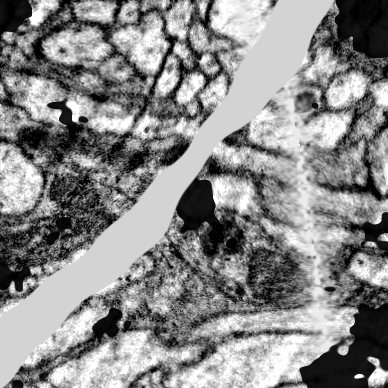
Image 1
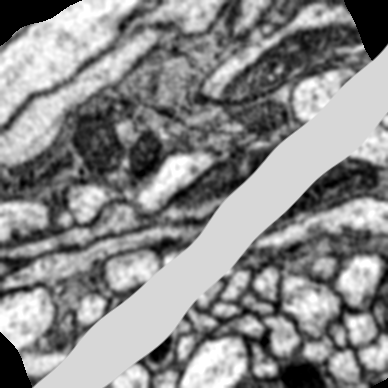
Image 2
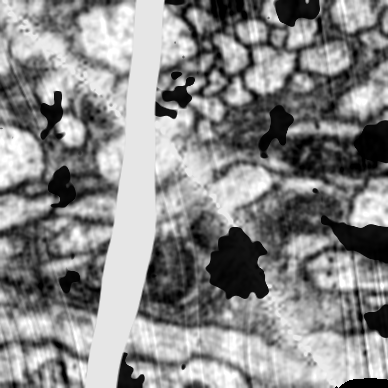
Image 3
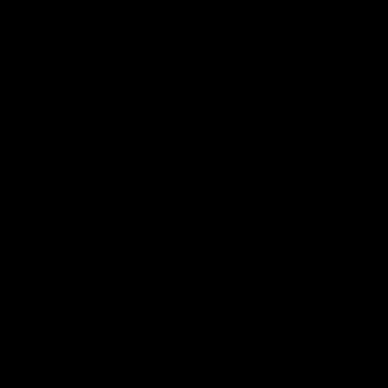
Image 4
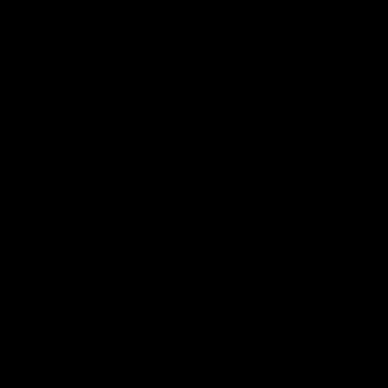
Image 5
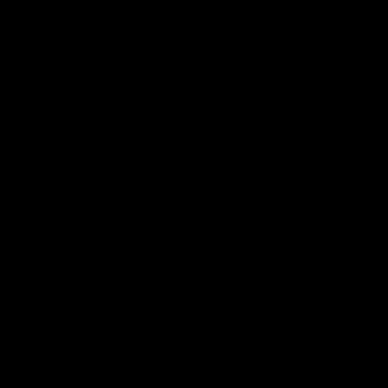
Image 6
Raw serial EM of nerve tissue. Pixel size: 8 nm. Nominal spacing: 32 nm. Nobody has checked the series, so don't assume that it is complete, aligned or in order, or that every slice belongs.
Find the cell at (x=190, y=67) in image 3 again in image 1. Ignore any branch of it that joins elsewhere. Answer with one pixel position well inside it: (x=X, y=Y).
(x=198, y=38)

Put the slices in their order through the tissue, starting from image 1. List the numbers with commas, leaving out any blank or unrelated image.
1, 2, 3

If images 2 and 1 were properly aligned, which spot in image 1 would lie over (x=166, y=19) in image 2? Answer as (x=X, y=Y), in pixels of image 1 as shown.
(x=153, y=351)

